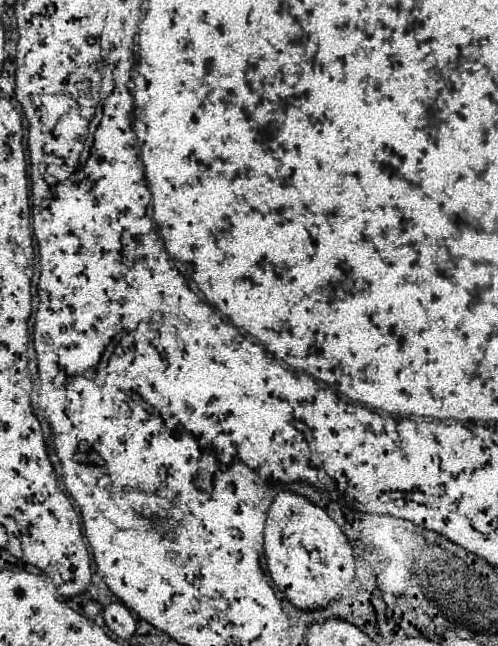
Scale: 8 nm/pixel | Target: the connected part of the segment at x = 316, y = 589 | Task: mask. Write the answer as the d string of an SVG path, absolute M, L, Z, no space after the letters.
M283 491L275 497L273 505L269 507L267 523L265 523L265 555L273 583L277 589L299 609L311 611L329 605L331 601L339 599L341 589L353 581L355 577L355 551L345 537L345 533L337 527L337 523L317 505L313 505L307 497Z

